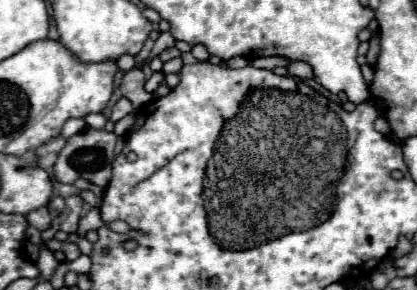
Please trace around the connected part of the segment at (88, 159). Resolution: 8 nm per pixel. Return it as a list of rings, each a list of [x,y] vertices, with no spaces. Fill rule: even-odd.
[[[86,128],[78,134],[74,134],[66,146],[62,148],[62,152],[58,154],[58,160],[54,164],[54,180],[62,182],[62,184],[74,184],[78,178],[82,180],[90,180],[92,184],[104,188],[110,182],[110,170],[112,170],[112,162],[114,162],[114,146],[116,146],[116,134],[112,132],[104,132],[104,130],[92,130]]]

